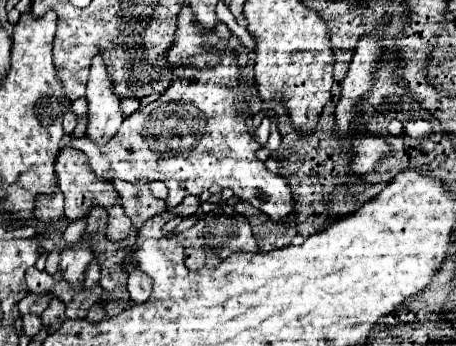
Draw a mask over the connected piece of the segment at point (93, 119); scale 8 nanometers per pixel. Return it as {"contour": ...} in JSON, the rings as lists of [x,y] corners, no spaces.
{"contour":[[[102,53],[92,59],[90,79],[88,79],[88,129],[86,135],[98,143],[106,143],[118,133],[122,123],[120,103],[122,99],[114,93],[114,81],[102,61]]]}

